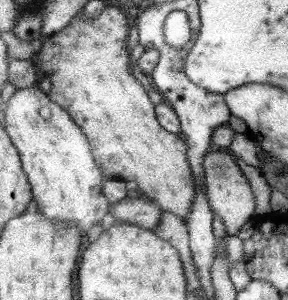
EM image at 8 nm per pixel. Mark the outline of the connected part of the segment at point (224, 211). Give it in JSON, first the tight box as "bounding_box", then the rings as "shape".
{"bounding_box":[203,152,254,235],"shape":[[[208,152],[203,161],[203,168],[207,198],[210,200],[211,209],[214,214],[218,214],[222,218],[227,234],[237,235],[240,228],[248,222],[248,218],[254,214],[254,194],[252,194],[248,180],[240,172],[240,168],[232,160],[232,156],[222,154],[222,152]]]}

